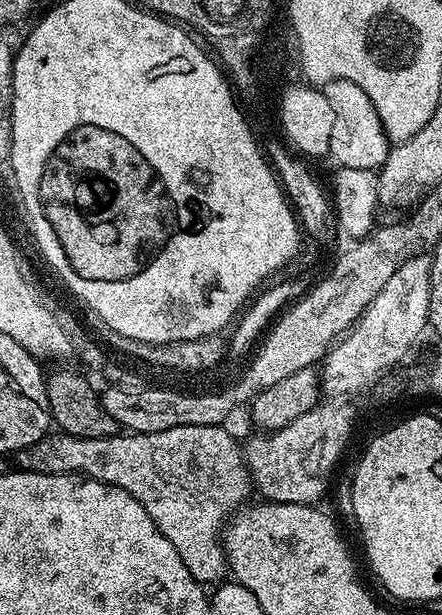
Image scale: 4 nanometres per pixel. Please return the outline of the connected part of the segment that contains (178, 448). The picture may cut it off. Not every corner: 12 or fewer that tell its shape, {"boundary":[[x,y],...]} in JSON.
{"boundary":[[219,425],[108,438],[47,434],[27,472],[123,488],[199,584],[252,496]]}

